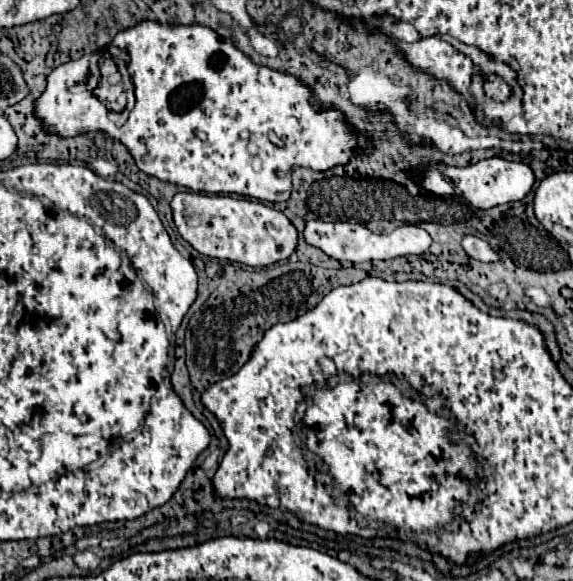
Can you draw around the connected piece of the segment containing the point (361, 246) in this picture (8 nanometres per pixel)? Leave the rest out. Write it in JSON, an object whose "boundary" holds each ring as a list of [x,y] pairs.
{"boundary":[[[310,220],[306,223],[304,230],[304,241],[308,245],[320,247],[328,257],[338,259],[338,261],[352,261],[352,263],[362,263],[362,261],[376,261],[376,259],[394,259],[394,257],[404,257],[404,255],[422,255],[428,251],[432,239],[430,235],[420,227],[420,231],[408,231],[408,229],[394,229],[388,235],[376,235],[364,225],[352,221],[322,222]]]}

